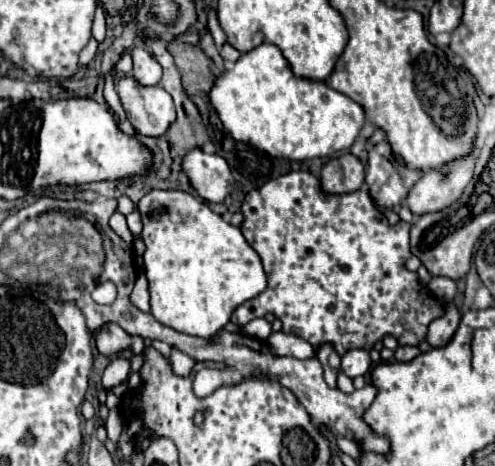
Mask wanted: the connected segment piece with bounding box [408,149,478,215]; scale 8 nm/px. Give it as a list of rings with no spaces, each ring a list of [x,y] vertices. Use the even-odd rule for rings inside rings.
[[[478,151],[452,159],[440,169],[430,169],[408,193],[408,207],[414,215],[440,211],[460,199],[468,181],[472,181],[472,169],[476,165]]]

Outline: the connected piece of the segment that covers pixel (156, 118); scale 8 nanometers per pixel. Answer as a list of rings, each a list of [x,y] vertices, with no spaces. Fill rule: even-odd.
[[[124,75],[116,83],[116,91],[128,121],[140,135],[158,137],[176,119],[172,97],[160,85],[144,87],[134,77]]]

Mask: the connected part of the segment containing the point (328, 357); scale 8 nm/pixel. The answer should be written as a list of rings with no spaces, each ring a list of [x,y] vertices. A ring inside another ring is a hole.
[[[324,345],[324,347],[320,347],[320,351],[316,353],[316,357],[322,363],[326,383],[334,389],[336,387],[336,377],[340,373],[340,357],[338,357],[338,353],[334,351],[332,345]]]

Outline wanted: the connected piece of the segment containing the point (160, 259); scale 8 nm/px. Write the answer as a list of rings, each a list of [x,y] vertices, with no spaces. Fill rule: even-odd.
[[[156,189],[140,199],[138,211],[144,223],[140,237],[146,245],[144,271],[150,283],[150,307],[152,315],[162,325],[196,337],[212,337],[222,327],[226,327],[232,311],[238,305],[260,295],[266,289],[266,273],[262,269],[258,253],[244,241],[244,235],[238,227],[226,223],[204,201],[198,201],[186,191]]]

